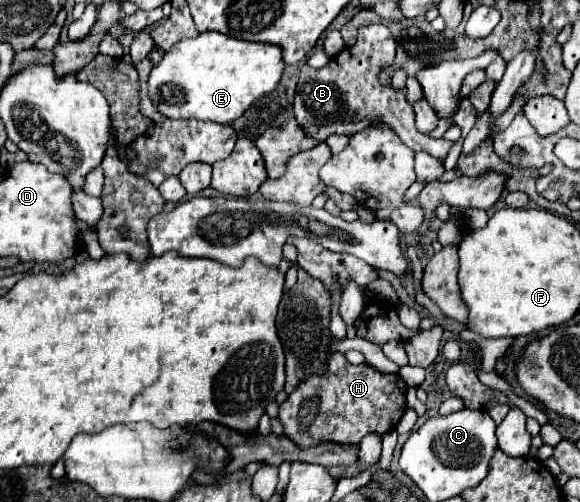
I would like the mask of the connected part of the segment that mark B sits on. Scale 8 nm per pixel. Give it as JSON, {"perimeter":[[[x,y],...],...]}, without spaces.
{"perimeter":[[[370,24],[360,28],[356,44],[344,48],[338,56],[330,60],[328,66],[320,70],[302,66],[294,96],[294,114],[298,124],[306,130],[306,134],[324,142],[334,132],[356,134],[366,126],[366,122],[382,120],[414,152],[424,150],[430,156],[444,160],[456,142],[420,134],[414,128],[414,110],[406,102],[406,90],[396,92],[392,86],[382,86],[378,82],[378,72],[394,60],[394,52],[396,52],[396,42],[390,30],[384,24]]]}

